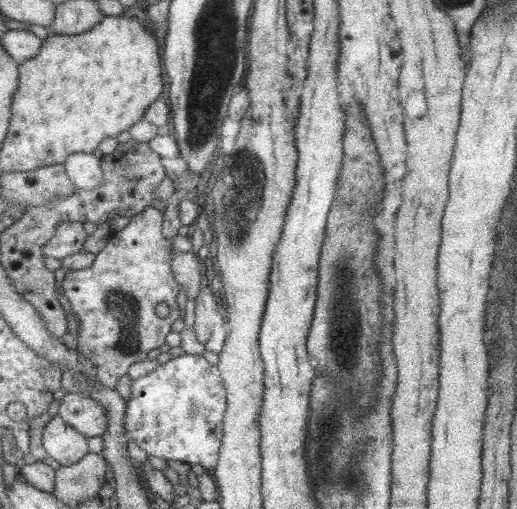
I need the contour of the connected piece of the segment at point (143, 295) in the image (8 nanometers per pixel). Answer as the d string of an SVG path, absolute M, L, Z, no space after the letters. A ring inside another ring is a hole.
M151 205L142 208L140 213L131 216L122 229L110 233L105 247L95 255L90 267L70 269L61 282L64 297L74 315L78 317L76 349L95 365L94 377L110 389L115 389L116 381L124 377L131 363L142 361L151 349L156 349L165 342L170 325L182 316L175 301L179 285L171 270L173 249L161 232L162 222L163 212L158 208ZM158 303L168 306L169 314L166 317L156 316L154 308Z

